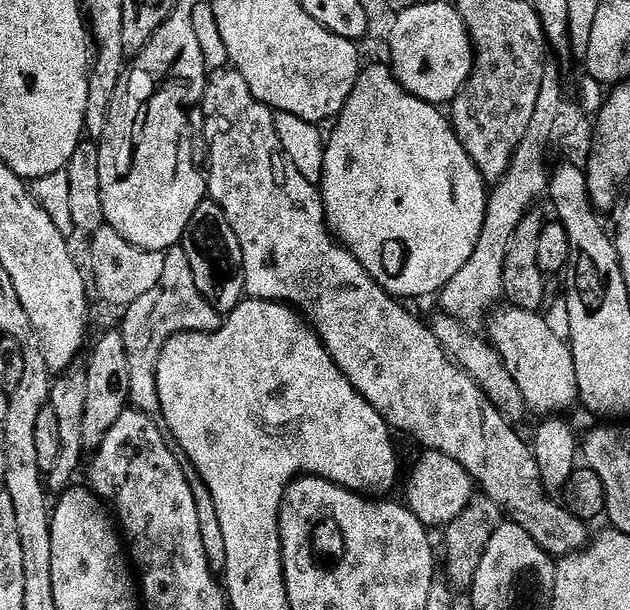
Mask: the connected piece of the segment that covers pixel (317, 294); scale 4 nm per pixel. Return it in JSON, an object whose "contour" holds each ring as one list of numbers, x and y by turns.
{"contour":[[222,69,214,71,208,76,208,83,205,89,203,100,203,108,205,107,205,135,209,138,209,171,207,170,207,195,212,202,219,205,219,209,223,209,223,213,227,217,227,221,231,225,231,229,235,229,235,237,239,237,239,245,243,249,243,269,245,270,245,293,250,299,262,299,263,301,271,301,272,303,284,303,296,309,303,316,306,323,317,332,321,338,321,344,327,349,327,353,335,361,335,365,339,365,339,369,343,373,343,377,347,377,347,381,351,381,354,389,364,397,364,399,377,410,386,423,394,432,402,431,405,435,410,435,413,439,418,439,422,443,422,448,432,449,439,453,446,454,452,460,463,465,463,469,467,471,473,480,474,484,487,496,491,501,495,501,495,505,501,507,502,512,512,522,519,524,523,529,527,529,527,533,531,533,531,537,547,554,554,557,564,557,566,555,574,555,577,551,581,551,589,546,591,542,591,534,587,528,586,520,575,517,569,512,568,507,557,503,552,494,545,490,545,486,541,484,541,478,537,476,537,466,535,465,535,457,533,456,532,446,528,442,525,443,509,428,510,420,497,412,495,405,491,405,491,401,485,394,481,392,481,387,474,379,464,371,459,364,450,359,449,354,441,348,439,341,433,333,432,326,420,323,411,312,408,311,408,306,402,305,394,296,388,295,382,287,367,273,367,269,363,269,363,265,359,265,359,261,351,252,342,247,337,242,332,231,329,230,329,223,325,220,325,203,321,199,320,194,313,195,289,195,289,173,291,174,290,164,281,149,279,137,275,133,275,125,273,124,274,112,261,103,251,93,251,89,247,85,247,81,243,81,243,77,235,70]]}

